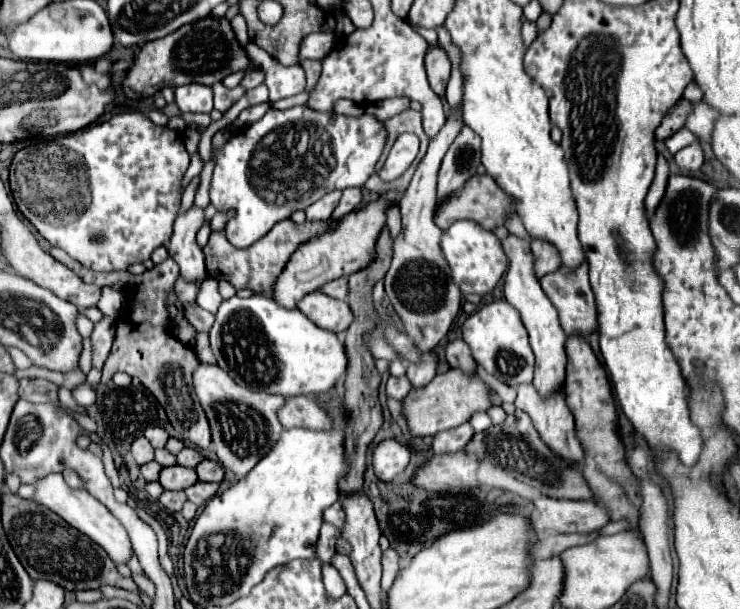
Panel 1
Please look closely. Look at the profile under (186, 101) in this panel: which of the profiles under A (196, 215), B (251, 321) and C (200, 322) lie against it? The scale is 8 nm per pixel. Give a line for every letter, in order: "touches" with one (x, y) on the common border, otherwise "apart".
A: apart
B: apart
C: apart

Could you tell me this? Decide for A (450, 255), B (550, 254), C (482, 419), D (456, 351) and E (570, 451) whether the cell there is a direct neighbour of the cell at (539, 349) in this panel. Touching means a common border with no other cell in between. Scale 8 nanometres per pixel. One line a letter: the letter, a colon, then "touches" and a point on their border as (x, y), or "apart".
A: touches (507, 259)
B: touches (533, 261)
C: apart
D: apart
E: touches (544, 394)

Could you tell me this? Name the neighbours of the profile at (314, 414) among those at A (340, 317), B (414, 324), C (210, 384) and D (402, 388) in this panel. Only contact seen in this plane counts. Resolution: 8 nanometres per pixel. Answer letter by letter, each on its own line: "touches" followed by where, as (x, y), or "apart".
A: apart
B: apart
C: touches (277, 415)
D: apart

